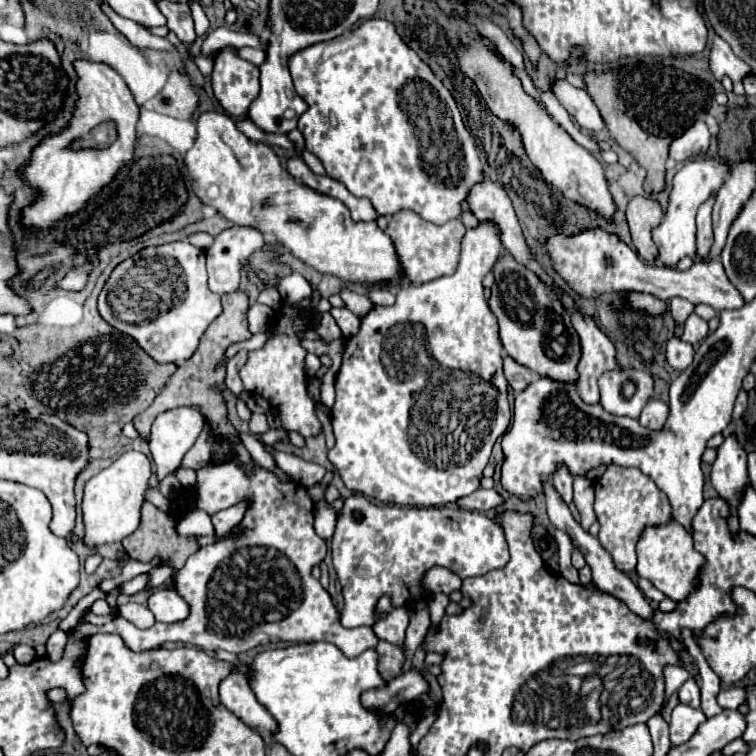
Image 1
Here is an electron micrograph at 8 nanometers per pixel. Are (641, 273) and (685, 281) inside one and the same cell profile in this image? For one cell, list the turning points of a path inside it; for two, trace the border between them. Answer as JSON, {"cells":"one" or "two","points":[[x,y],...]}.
{"cells":"one","points":[[663,276]]}

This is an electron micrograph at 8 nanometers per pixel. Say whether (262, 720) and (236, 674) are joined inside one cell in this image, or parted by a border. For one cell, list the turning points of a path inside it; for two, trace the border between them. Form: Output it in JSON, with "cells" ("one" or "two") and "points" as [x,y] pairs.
{"cells":"one","points":[[244,690]]}

